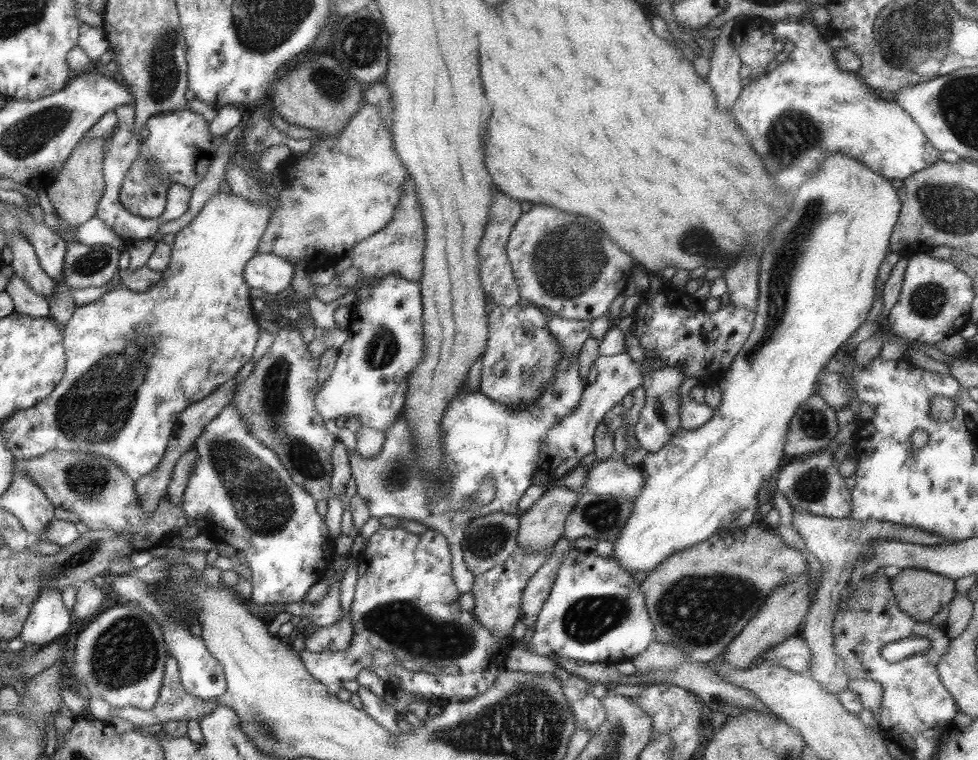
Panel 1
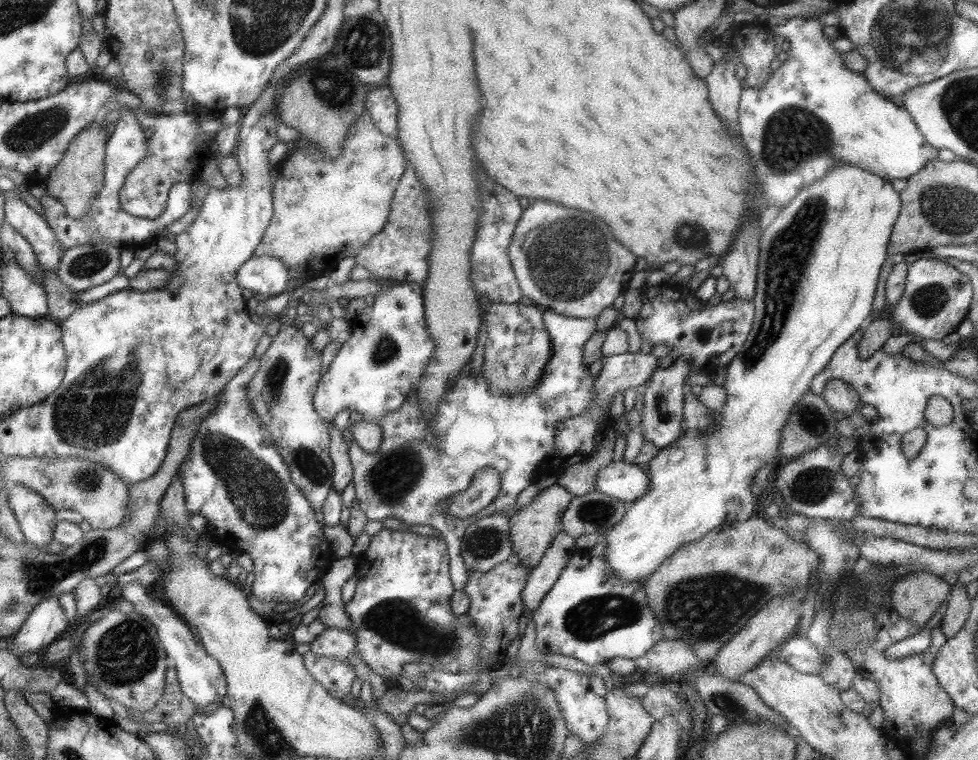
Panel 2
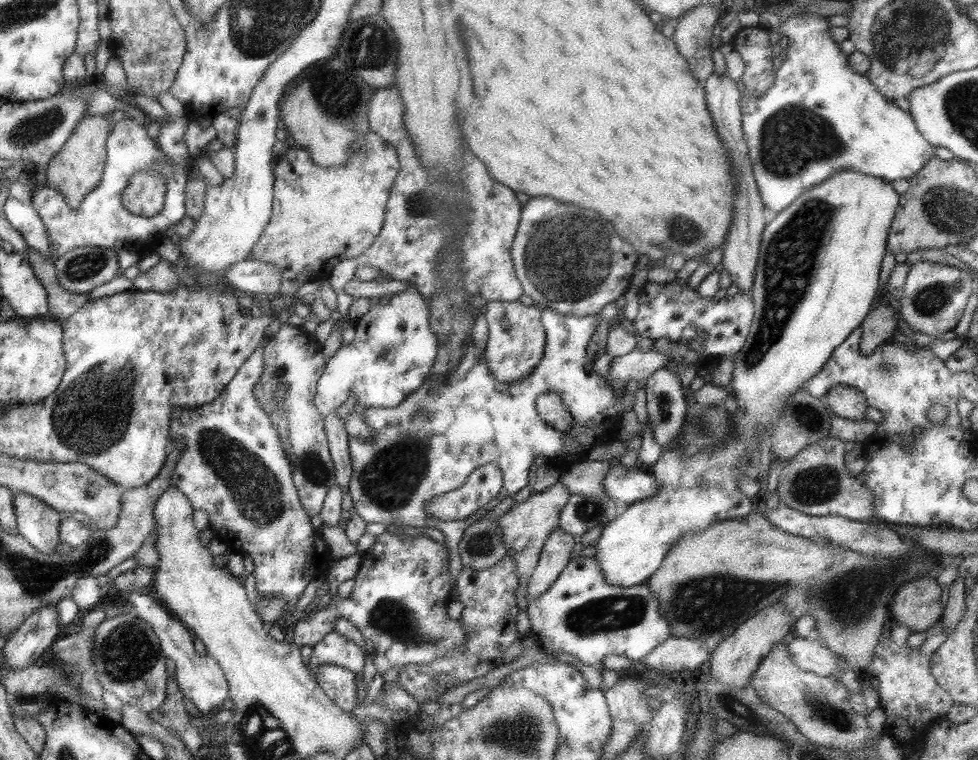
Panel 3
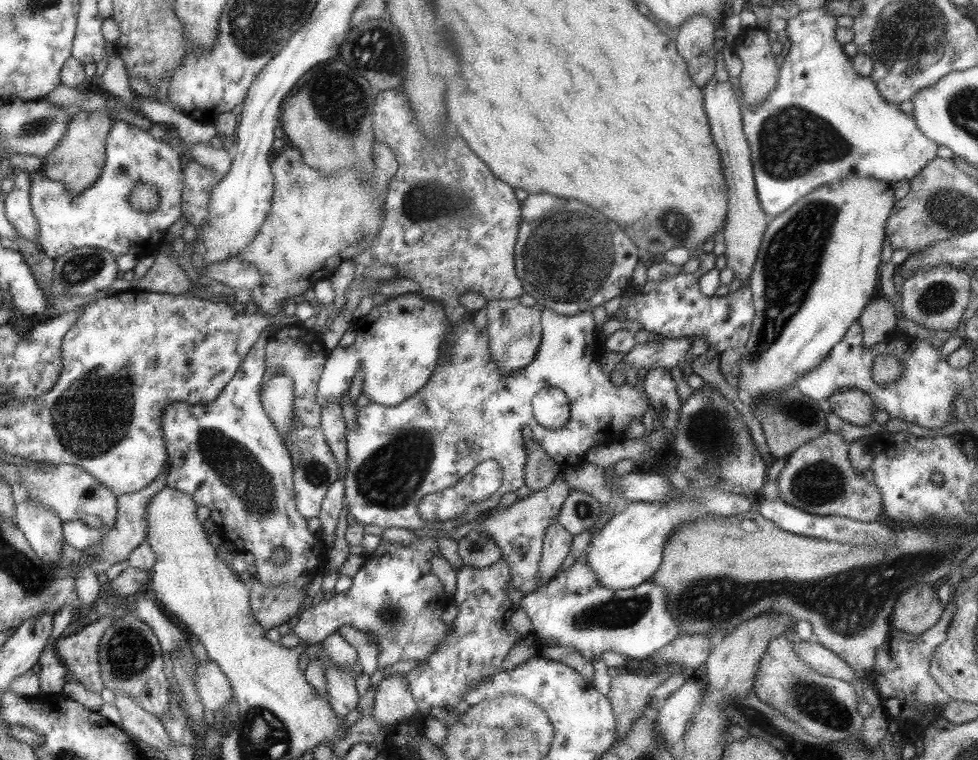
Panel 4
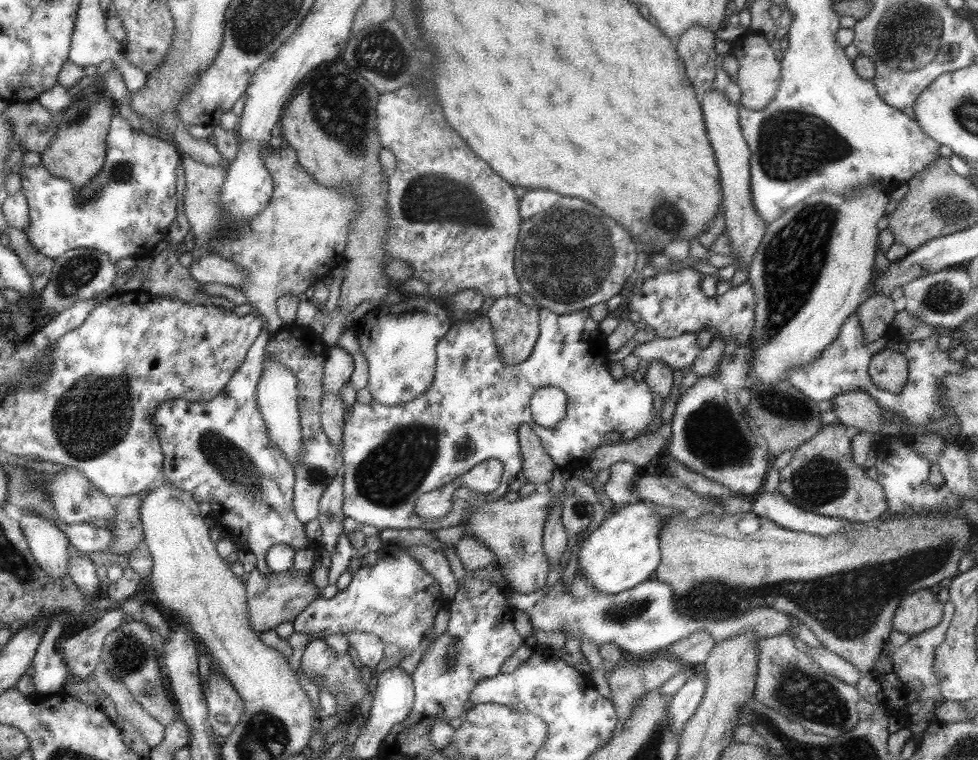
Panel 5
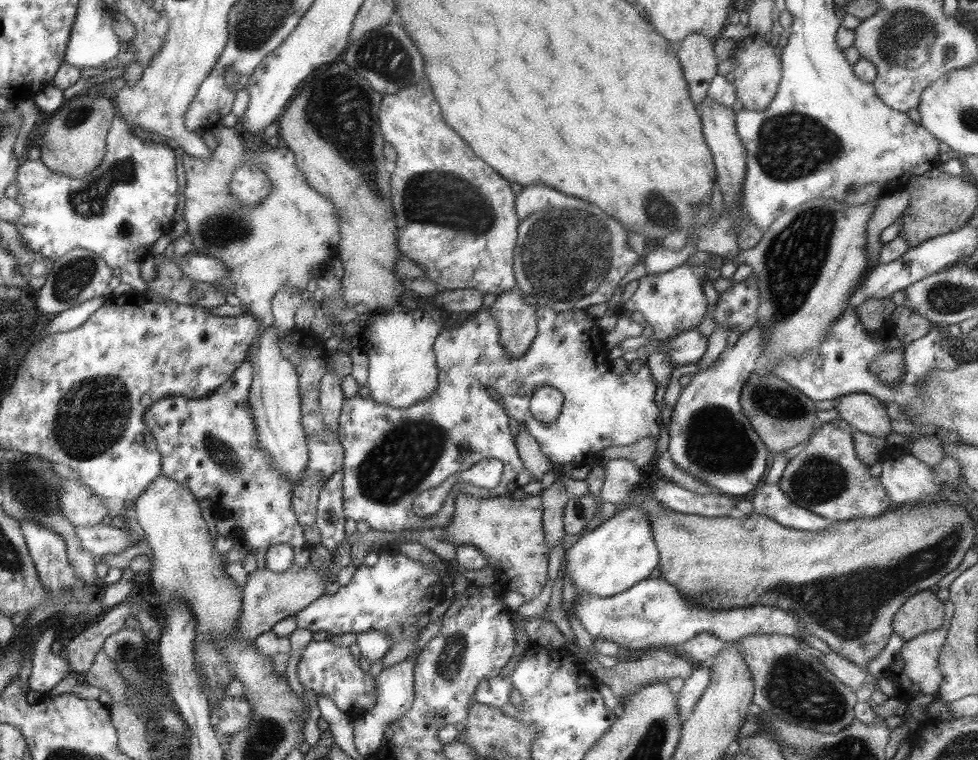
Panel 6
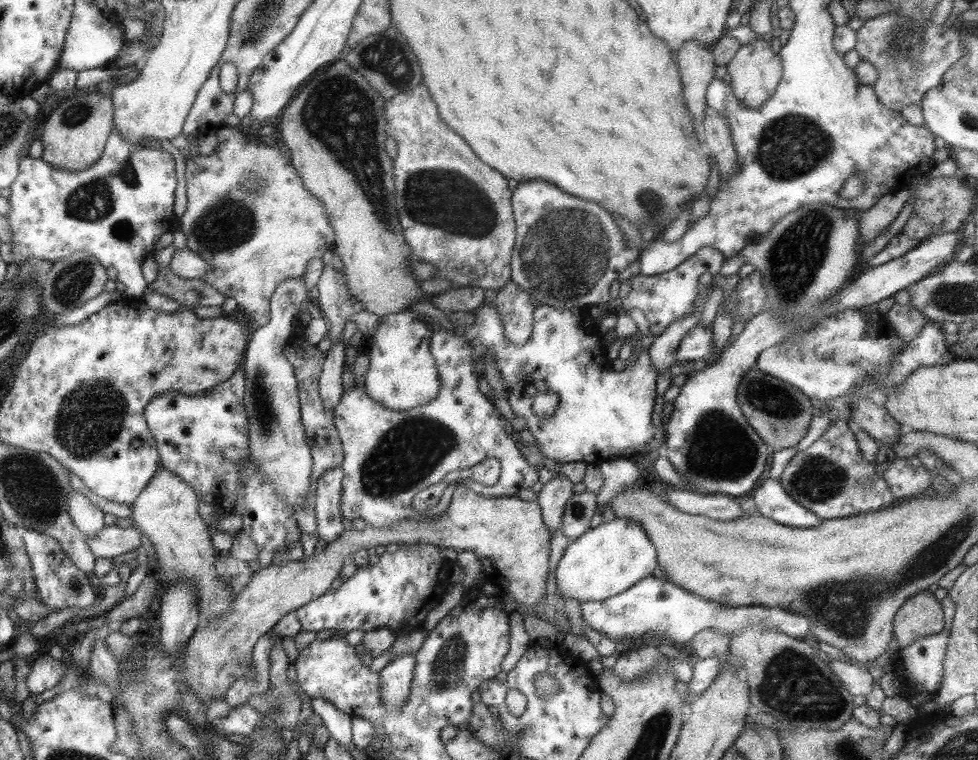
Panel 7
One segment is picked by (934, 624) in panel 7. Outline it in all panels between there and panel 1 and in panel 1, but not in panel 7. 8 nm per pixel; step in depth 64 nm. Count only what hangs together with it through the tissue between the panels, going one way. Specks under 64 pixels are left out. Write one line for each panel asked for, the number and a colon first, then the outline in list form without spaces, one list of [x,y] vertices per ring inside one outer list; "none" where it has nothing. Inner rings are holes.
1: [[[903,570],[891,580],[891,592],[893,598],[897,600],[897,610],[913,618],[915,622],[931,622],[931,618],[945,606],[951,604],[953,594],[955,594],[955,582],[935,576],[925,570]]]
2: [[[909,572],[895,580],[891,588],[891,608],[899,618],[921,628],[935,616],[941,602],[947,600],[949,588],[945,578],[927,572]]]
3: [[[915,578],[897,588],[889,604],[889,614],[897,626],[905,626],[911,634],[927,632],[943,616],[939,598],[941,586],[935,578]]]
4: [[[915,584],[901,592],[891,612],[891,630],[923,636],[943,616],[945,606],[937,602],[937,590],[929,584]]]
5: [[[919,588],[903,596],[893,614],[891,628],[893,632],[907,634],[909,638],[913,638],[937,626],[943,618],[943,612],[943,604],[937,600],[937,596],[927,588]]]
6: [[[929,590],[909,596],[893,616],[893,634],[905,642],[943,626],[945,606]]]

